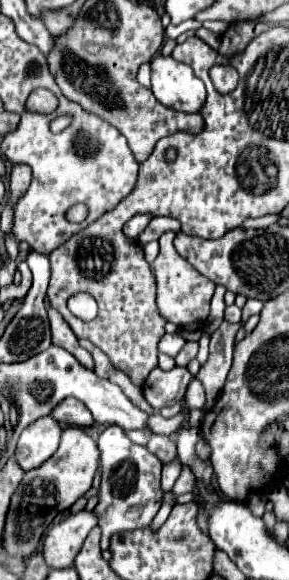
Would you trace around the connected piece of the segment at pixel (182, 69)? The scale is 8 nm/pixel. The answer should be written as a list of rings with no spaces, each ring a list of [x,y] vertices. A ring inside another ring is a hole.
[[[158,54],[150,62],[150,68],[152,92],[164,106],[182,112],[198,112],[202,108],[206,88],[188,64],[182,64],[172,56]]]

